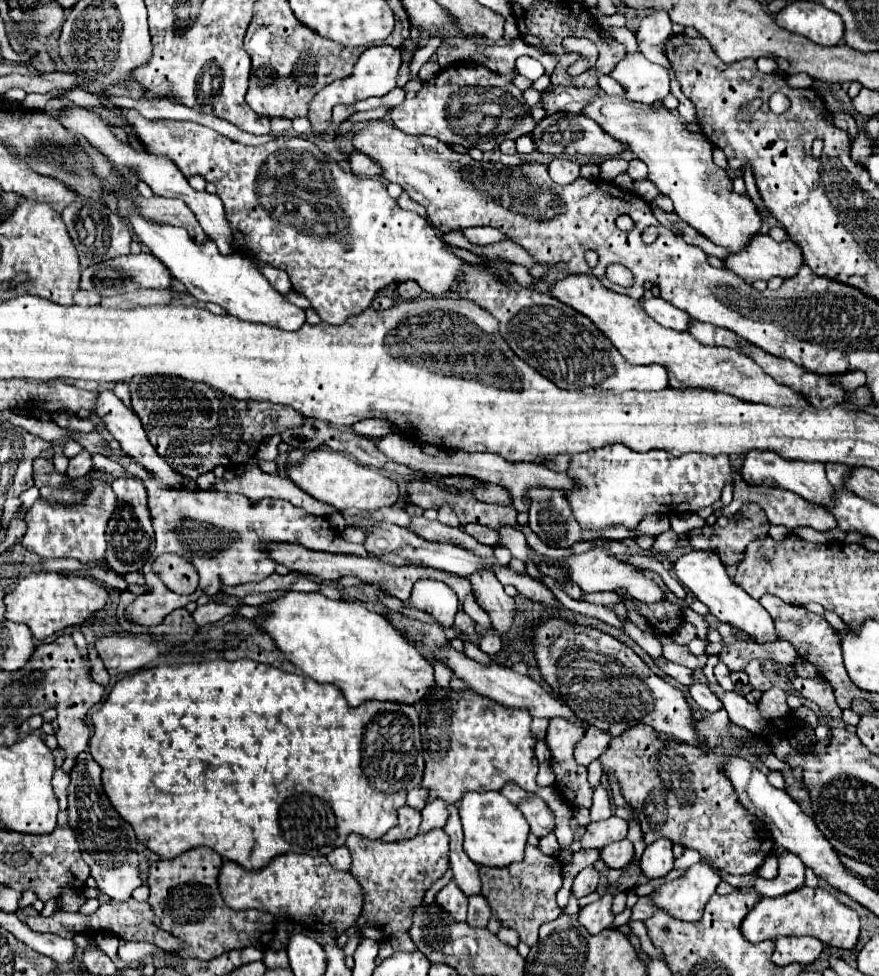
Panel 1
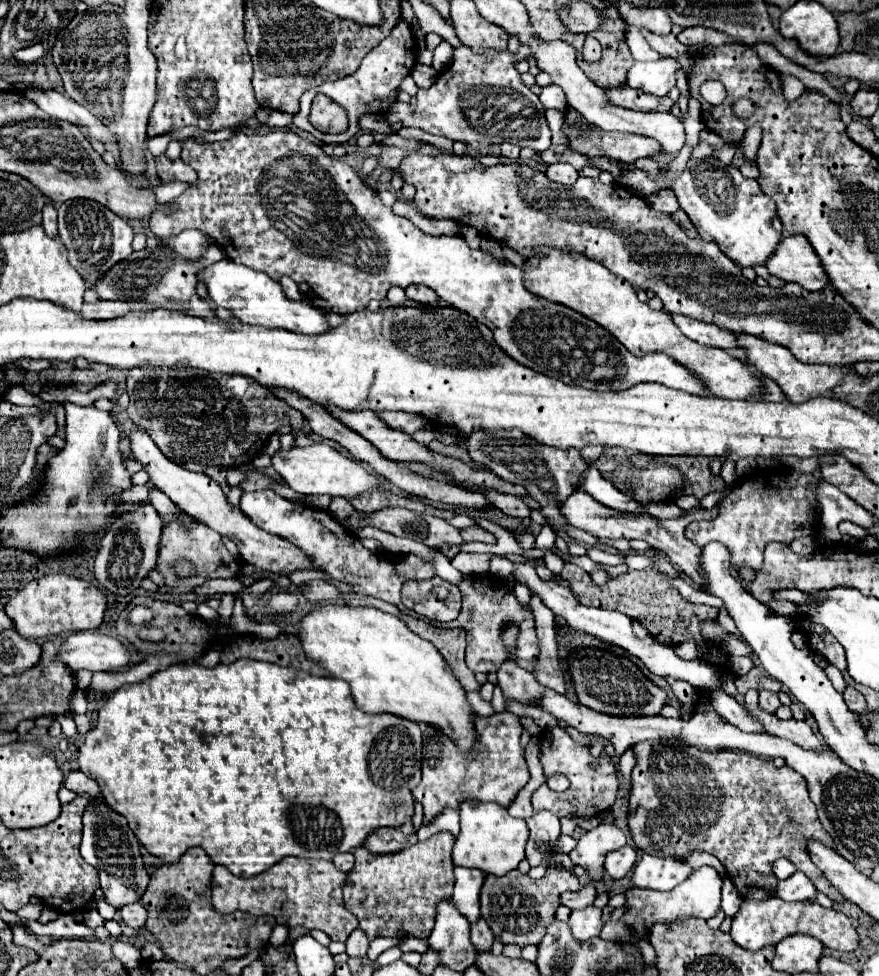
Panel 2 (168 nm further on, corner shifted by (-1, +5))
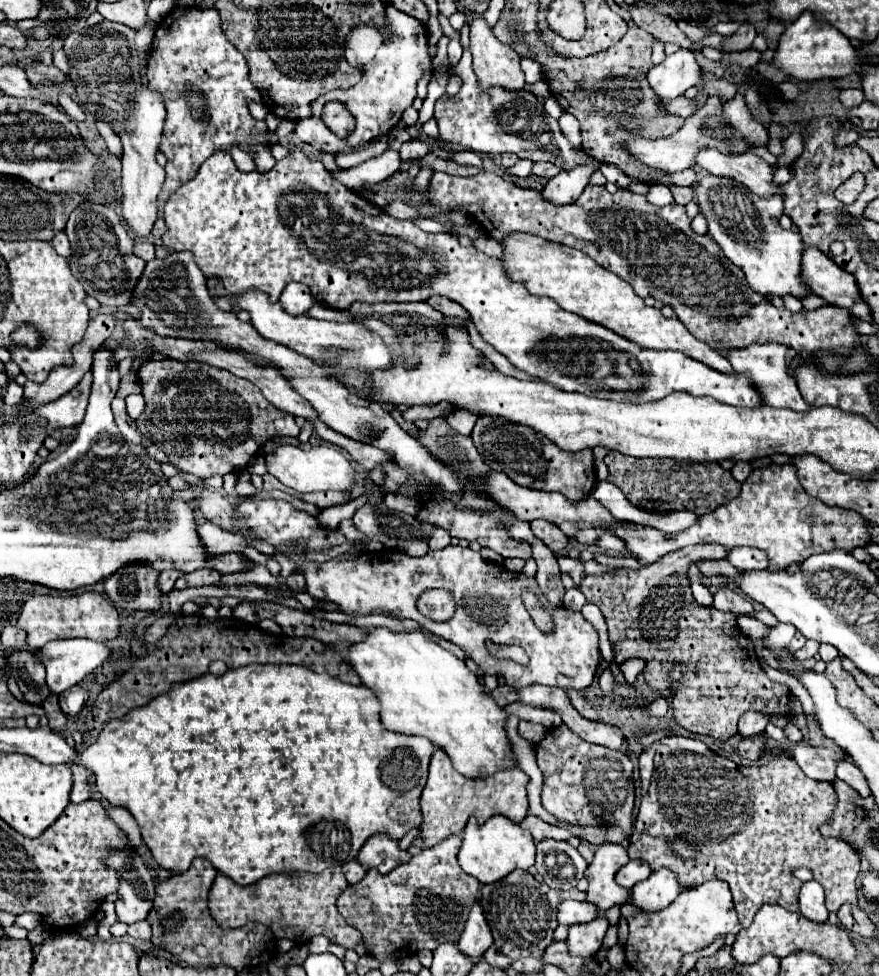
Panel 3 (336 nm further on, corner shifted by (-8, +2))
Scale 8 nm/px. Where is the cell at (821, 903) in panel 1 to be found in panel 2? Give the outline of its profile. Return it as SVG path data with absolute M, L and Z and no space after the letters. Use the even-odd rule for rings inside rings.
M771 898L765 902L747 902L743 900L739 912L733 918L731 926L731 938L737 946L747 948L747 950L761 950L763 946L769 944L779 944L783 938L793 936L793 934L807 934L817 940L821 940L823 946L831 950L841 950L841 952L853 952L857 948L857 932L851 926L851 920L833 910L833 908L823 908L819 904L799 904L799 902L785 902L781 898Z

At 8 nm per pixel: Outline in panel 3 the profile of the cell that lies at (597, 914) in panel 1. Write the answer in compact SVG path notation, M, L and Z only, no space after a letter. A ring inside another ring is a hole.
M598 915L590 923L580 923L580 925L570 927L570 935L568 935L570 951L574 955L592 957L600 949L606 929L608 929L608 921L602 915Z

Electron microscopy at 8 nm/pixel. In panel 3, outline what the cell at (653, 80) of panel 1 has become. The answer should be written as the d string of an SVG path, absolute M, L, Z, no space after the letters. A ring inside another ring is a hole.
M680 49L668 55L666 61L648 71L650 87L664 101L684 95L686 89L700 85L700 81L702 81L702 69L696 63L692 51L688 49Z

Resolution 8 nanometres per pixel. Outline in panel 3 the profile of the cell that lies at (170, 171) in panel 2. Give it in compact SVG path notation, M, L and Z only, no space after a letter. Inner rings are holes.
M174 7L155 30L154 43L152 43L152 53L148 59L148 81L150 87L158 89L164 97L166 103L166 123L164 123L164 133L162 133L162 143L160 151L168 157L166 163L166 181L162 185L162 191L158 195L158 219L152 227L152 235L158 239L166 227L162 219L162 209L168 197L186 181L194 179L198 173L198 167L206 157L210 157L218 149L230 149L237 144L243 151L255 149L255 165L258 171L270 171L276 163L276 159L271 155L269 145L259 145L252 135L256 133L266 133L266 123L256 121L250 111L248 103L250 101L260 101L258 89L250 83L248 79L248 63L242 57L242 53L226 39L226 33L222 29L222 19L220 13L212 9L200 9L200 7Z

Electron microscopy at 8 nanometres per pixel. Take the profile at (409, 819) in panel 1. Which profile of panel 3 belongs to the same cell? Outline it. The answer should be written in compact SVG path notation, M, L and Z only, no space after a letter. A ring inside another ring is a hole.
M388 835L370 837L358 853L358 861L364 869L378 869L380 873L388 873L394 867L406 863L412 855L398 847L398 841L388 839Z

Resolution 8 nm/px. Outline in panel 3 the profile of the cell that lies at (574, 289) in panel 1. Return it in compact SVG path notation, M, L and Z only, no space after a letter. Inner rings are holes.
M524 233L510 235L502 245L504 245L502 259L506 271L514 281L524 283L532 295L544 295L544 297L548 295L562 309L576 313L592 323L604 325L606 329L618 333L624 339L634 341L644 349L680 351L724 375L734 375L730 361L720 353L712 351L704 341L698 341L694 335L690 335L690 331L682 325L680 319L676 317L668 319L658 309L648 307L642 301L642 297L634 293L630 283L626 283L622 277L594 263L586 253Z

